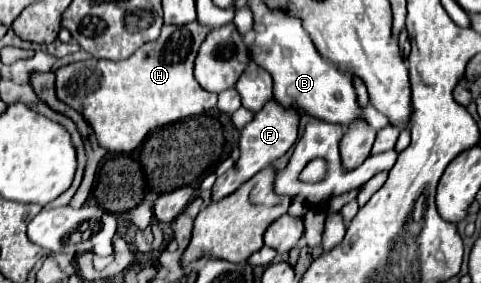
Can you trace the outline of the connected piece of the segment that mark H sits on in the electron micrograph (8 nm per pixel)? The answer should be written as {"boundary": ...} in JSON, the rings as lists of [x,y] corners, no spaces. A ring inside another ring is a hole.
{"boundary":[[[197,21],[187,23],[183,27],[177,25],[163,25],[161,35],[153,43],[141,45],[129,59],[125,61],[105,61],[105,59],[89,59],[71,65],[63,65],[55,71],[55,93],[57,99],[65,105],[73,107],[77,113],[85,115],[85,121],[95,131],[97,143],[107,151],[115,153],[129,153],[133,151],[149,131],[175,123],[179,119],[199,115],[201,111],[209,111],[217,103],[217,95],[207,93],[193,77],[193,61],[199,51],[201,41],[209,33],[207,27],[201,27]]]}

